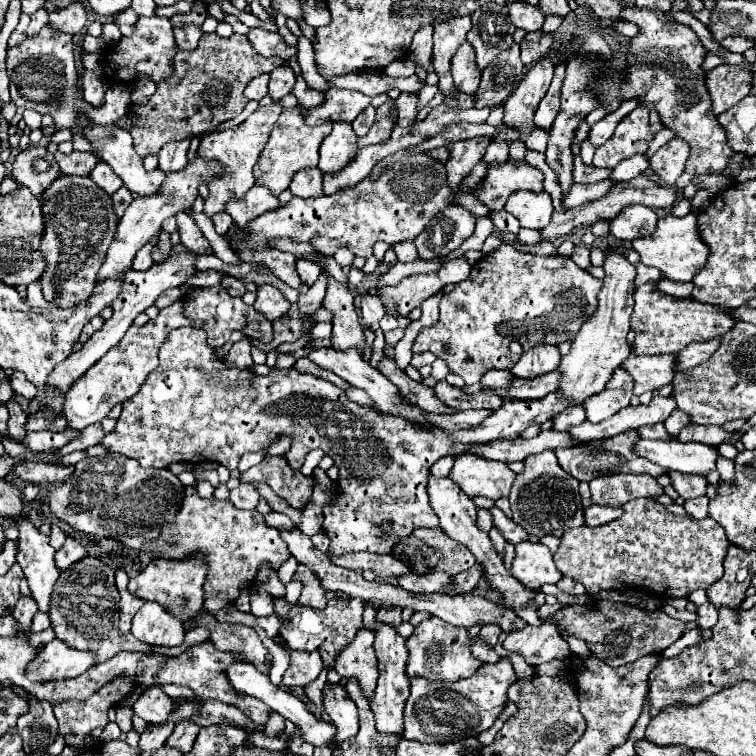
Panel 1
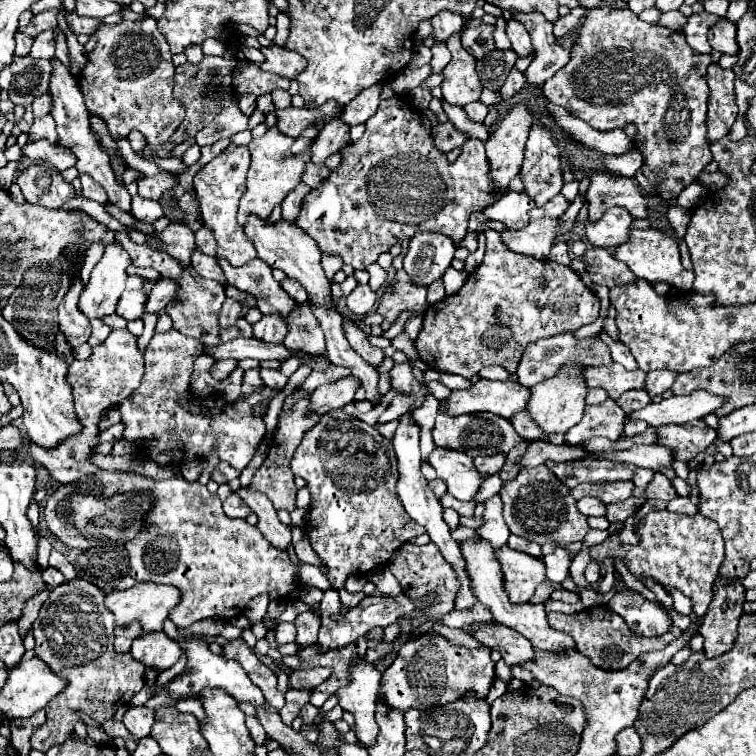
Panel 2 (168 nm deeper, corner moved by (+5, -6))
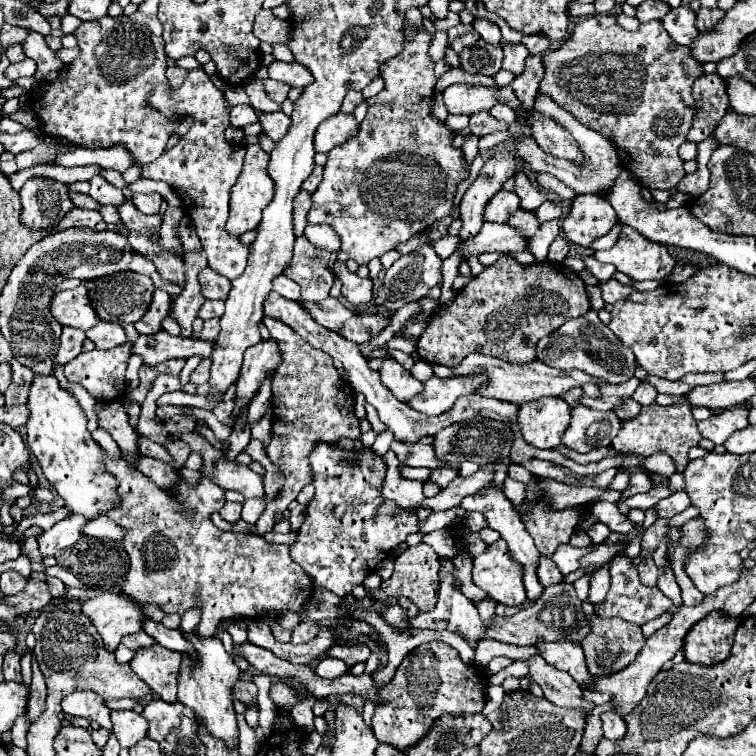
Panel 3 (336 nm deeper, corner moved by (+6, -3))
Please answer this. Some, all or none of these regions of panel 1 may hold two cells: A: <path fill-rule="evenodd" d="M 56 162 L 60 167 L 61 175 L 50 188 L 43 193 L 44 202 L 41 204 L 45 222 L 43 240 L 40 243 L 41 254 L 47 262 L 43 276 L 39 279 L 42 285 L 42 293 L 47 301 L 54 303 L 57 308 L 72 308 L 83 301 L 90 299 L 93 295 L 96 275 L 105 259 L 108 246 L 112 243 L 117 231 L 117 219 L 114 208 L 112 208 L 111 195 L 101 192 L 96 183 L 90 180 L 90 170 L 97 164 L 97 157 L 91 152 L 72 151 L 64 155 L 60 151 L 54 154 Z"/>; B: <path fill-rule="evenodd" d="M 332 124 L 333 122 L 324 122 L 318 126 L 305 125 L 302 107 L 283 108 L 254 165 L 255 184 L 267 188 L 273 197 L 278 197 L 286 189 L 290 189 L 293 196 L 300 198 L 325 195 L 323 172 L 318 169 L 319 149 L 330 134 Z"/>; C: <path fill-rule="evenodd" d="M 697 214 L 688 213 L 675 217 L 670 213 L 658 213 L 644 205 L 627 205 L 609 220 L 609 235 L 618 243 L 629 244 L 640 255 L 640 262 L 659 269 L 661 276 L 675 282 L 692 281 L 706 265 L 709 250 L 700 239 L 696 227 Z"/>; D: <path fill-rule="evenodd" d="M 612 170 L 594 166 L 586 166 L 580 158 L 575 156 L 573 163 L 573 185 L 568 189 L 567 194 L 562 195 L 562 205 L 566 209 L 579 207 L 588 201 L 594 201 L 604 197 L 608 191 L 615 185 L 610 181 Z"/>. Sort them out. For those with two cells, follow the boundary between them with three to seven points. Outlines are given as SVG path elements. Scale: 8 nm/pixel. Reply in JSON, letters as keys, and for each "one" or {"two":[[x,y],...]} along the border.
{"A":{"two":[[61,174],[75,175],[88,176]]},"B":{"two":[[317,166],[301,168],[289,182],[289,188]]},"C":{"two":[[659,215],[655,228],[650,233],[634,238],[628,243]]},"D":{"two":[[608,178],[606,177],[593,183],[573,183]]}}

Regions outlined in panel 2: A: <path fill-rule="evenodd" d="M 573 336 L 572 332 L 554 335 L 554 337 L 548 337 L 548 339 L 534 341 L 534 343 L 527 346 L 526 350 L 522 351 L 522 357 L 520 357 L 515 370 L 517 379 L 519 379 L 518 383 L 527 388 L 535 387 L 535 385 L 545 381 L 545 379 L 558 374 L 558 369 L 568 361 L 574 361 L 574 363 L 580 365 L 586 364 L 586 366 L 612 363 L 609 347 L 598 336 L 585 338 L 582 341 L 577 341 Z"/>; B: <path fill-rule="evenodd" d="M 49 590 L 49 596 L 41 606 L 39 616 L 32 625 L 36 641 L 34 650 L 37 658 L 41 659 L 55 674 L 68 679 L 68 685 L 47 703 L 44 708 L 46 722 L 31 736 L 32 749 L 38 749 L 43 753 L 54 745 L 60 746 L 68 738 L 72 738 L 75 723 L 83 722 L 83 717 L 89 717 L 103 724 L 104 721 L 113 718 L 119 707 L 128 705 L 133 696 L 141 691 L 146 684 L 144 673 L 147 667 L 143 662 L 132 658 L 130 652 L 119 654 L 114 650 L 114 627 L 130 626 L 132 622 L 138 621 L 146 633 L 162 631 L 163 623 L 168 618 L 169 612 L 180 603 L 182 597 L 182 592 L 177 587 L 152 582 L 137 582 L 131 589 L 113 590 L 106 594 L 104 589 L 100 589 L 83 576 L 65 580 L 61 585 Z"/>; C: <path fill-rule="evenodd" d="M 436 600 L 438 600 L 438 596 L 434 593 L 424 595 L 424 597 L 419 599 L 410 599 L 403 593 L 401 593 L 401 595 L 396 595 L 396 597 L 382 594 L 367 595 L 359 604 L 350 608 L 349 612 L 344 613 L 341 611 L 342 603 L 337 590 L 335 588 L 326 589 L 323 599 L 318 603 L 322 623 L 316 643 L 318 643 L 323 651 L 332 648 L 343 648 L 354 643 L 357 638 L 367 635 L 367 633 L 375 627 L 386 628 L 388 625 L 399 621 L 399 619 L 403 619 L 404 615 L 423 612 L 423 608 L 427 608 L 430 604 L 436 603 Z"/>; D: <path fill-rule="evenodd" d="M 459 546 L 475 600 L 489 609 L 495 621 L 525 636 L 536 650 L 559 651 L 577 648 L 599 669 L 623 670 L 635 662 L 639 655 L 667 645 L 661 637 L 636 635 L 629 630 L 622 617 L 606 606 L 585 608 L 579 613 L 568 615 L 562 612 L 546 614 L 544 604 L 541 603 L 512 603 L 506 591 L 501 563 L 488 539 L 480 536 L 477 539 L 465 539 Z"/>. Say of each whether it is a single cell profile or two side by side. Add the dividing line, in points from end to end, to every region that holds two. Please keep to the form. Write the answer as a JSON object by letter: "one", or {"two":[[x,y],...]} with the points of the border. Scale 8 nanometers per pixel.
{"A":"one","B":{"two":[[106,594],[103,597],[104,605],[114,615],[115,626]]},"C":"one","D":{"two":[[546,614],[545,619],[547,622],[553,628],[565,632],[572,639],[575,647]]}}

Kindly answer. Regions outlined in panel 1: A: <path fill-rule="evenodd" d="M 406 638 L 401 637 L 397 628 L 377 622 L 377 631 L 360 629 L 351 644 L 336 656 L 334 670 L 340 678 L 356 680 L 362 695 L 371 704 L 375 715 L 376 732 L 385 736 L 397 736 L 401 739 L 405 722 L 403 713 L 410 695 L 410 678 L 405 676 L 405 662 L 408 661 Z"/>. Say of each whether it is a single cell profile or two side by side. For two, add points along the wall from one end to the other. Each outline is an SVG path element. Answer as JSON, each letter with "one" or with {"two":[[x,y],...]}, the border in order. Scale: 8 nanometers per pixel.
{"A":{"two":[[375,632],[373,648],[378,676],[374,696],[370,703]]}}

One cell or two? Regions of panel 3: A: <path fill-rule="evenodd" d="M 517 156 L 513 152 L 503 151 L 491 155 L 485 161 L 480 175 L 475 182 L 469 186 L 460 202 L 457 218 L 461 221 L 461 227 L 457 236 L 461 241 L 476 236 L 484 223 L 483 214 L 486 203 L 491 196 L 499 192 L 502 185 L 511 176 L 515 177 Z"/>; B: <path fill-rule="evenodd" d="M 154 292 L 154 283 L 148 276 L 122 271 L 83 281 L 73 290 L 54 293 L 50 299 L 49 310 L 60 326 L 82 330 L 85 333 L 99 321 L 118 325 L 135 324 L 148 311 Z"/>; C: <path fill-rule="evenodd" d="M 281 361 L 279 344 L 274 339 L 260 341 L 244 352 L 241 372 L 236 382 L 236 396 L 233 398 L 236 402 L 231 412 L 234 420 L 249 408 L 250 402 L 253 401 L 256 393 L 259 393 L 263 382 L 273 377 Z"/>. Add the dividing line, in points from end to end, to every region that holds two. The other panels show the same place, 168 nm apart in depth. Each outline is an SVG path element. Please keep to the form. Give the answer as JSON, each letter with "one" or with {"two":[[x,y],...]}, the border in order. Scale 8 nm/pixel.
{"A":"one","B":{"two":[[82,282],[87,290],[93,311],[99,320]]},"C":"one"}

